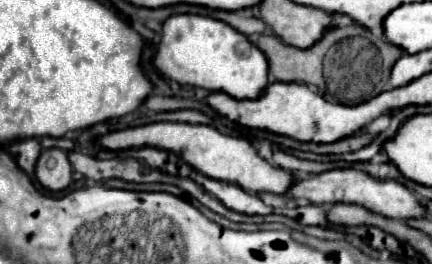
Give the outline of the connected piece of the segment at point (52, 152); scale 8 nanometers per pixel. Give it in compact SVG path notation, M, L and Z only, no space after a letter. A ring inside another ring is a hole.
M44 149L36 163L36 179L50 191L62 191L72 181L72 165L62 149Z

